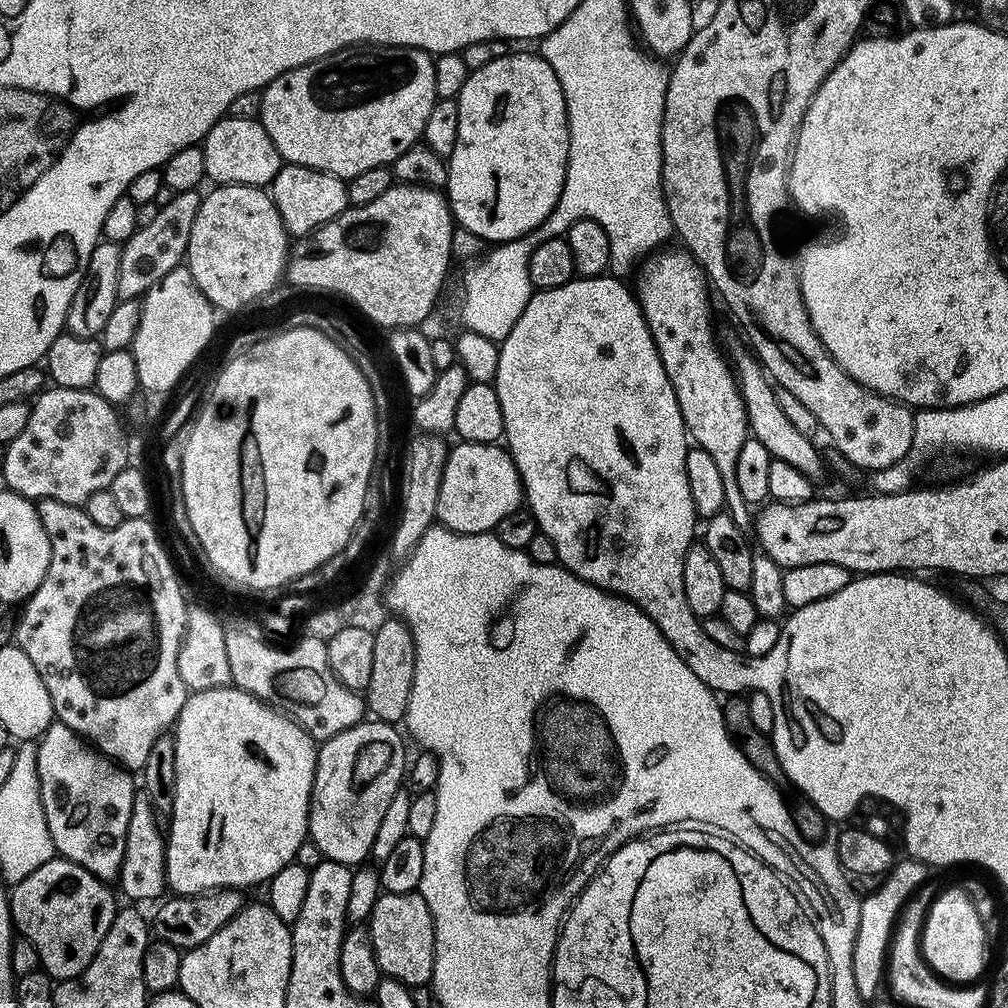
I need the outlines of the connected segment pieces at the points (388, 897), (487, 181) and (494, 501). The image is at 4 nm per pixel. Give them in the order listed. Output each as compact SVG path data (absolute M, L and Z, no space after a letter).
M419 891L406 894L384 892L377 898L366 927L378 966L387 979L409 986L427 985L431 981L436 957L436 927L432 921L430 906Z
M509 51L507 56L494 58L494 62L486 62L482 70L469 72L466 78L466 86L462 86L459 96L455 99L458 106L458 142L454 142L452 155L446 160L446 199L453 217L458 221L459 227L481 236L488 242L503 242L505 240L517 240L519 236L525 236L538 227L541 222L554 210L558 198L562 194L564 179L568 173L568 111L564 101L564 91L556 77L556 71L544 61L539 54L531 56L528 52Z
M453 443L448 450L446 466L442 474L442 486L438 494L436 520L443 527L460 535L492 532L522 504L520 472L508 453L499 443Z

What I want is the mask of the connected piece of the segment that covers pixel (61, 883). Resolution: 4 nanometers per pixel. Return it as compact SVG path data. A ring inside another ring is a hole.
M63 858L48 860L34 874L26 874L22 882L11 885L8 898L8 908L12 911L12 923L15 931L23 939L29 940L38 950L40 968L52 977L53 981L72 980L80 976L86 966L98 954L98 946L102 946L102 938L106 938L106 930L114 922L118 911L118 903L112 897L112 892L105 881L99 880L90 870L81 864L75 864Z

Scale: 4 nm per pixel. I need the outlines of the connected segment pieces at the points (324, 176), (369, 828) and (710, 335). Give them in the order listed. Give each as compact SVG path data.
M285 163L273 178L270 185L270 195L278 214L284 223L284 229L289 237L311 237L316 229L338 218L343 211L350 207L348 202L348 186L334 174L314 170L306 166Z
M365 718L319 745L312 783L312 803L308 805L308 836L318 846L318 850L322 850L324 859L360 866L371 857L375 834L386 815L386 808L395 792L402 788L405 783L403 780L406 780L405 737L402 732L400 737L398 729L395 723Z
M661 251L643 263L636 297L662 358L662 366L676 392L676 405L680 408L685 429L695 447L706 450L706 454L714 458L718 470L722 470L726 511L740 528L747 529L750 505L742 498L736 481L738 454L750 438L746 406L740 396L734 369L726 359L726 352L720 349L716 332L712 329L712 308L708 305L710 288L703 269L687 251L679 251Z

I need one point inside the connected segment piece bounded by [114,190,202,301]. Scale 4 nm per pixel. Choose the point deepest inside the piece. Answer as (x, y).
(161, 246)

